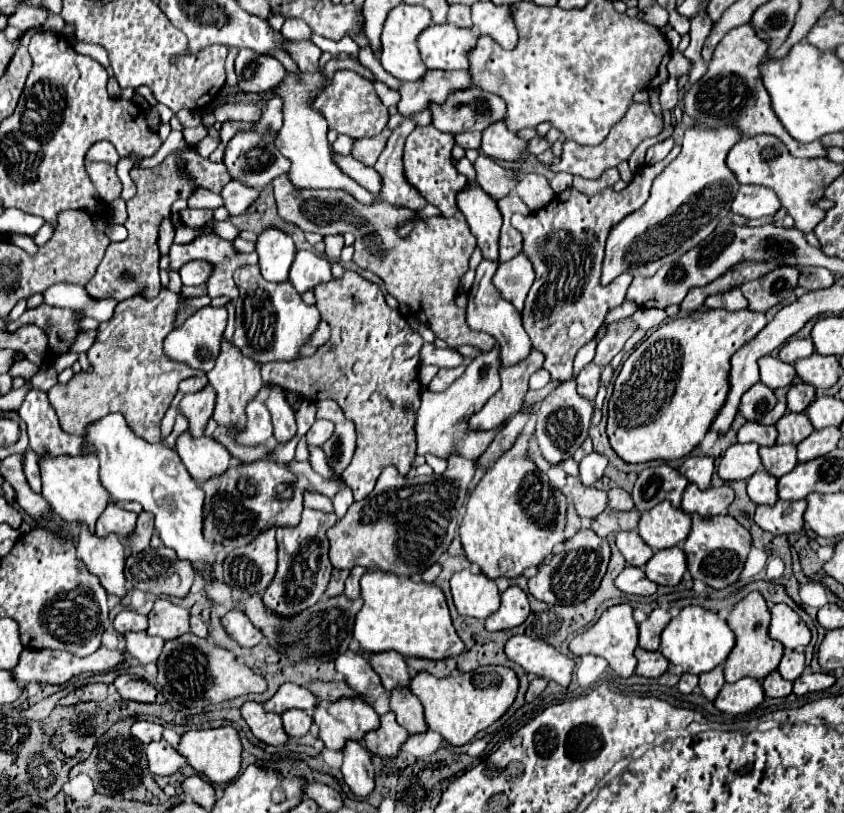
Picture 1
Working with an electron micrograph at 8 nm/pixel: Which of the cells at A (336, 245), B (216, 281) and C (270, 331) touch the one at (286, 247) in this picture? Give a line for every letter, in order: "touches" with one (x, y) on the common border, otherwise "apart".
A: apart
B: touches (258, 256)
C: touches (267, 279)

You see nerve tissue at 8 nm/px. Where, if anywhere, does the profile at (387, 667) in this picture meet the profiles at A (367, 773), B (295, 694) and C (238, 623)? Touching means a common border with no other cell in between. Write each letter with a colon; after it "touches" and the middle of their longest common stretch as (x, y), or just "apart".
A: apart
B: apart
C: apart

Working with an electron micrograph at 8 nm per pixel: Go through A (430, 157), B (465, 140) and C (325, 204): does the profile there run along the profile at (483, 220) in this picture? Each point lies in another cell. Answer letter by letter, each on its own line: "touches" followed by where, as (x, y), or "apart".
A: touches (456, 197)
B: apart
C: touches (469, 227)

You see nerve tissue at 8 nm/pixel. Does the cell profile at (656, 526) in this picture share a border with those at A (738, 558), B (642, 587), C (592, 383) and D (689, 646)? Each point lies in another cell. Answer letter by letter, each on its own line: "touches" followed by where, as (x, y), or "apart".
A: touches (689, 530)
B: apart
C: apart
D: apart

